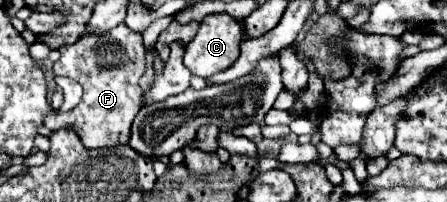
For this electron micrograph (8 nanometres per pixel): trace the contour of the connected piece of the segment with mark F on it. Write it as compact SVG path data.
M121 24L105 36L85 34L75 44L59 48L59 52L61 58L53 64L53 72L79 82L83 86L83 100L69 112L47 114L43 118L43 126L53 132L73 126L73 132L89 150L127 144L133 116L139 112L143 100L143 90L139 88L139 78L145 72L145 48L141 34Z

